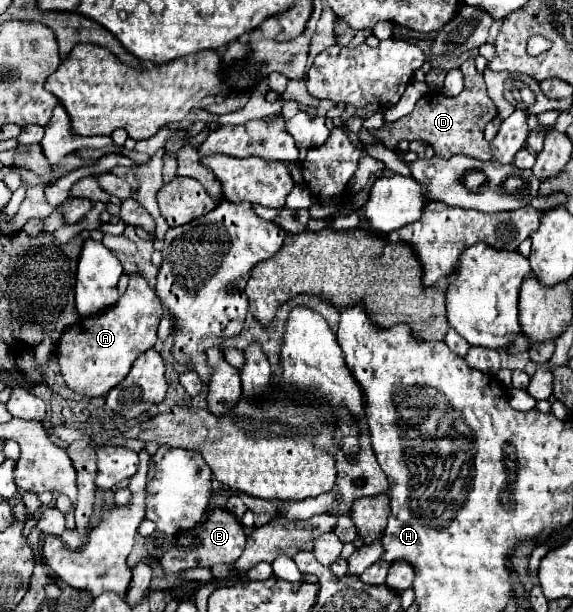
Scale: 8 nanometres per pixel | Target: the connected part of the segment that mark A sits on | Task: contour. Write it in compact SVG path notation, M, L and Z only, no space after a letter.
M139 272L127 276L129 286L115 306L95 316L79 318L77 324L65 328L57 344L61 376L65 384L81 396L105 396L129 374L137 356L157 342L157 326L163 318L161 302Z

